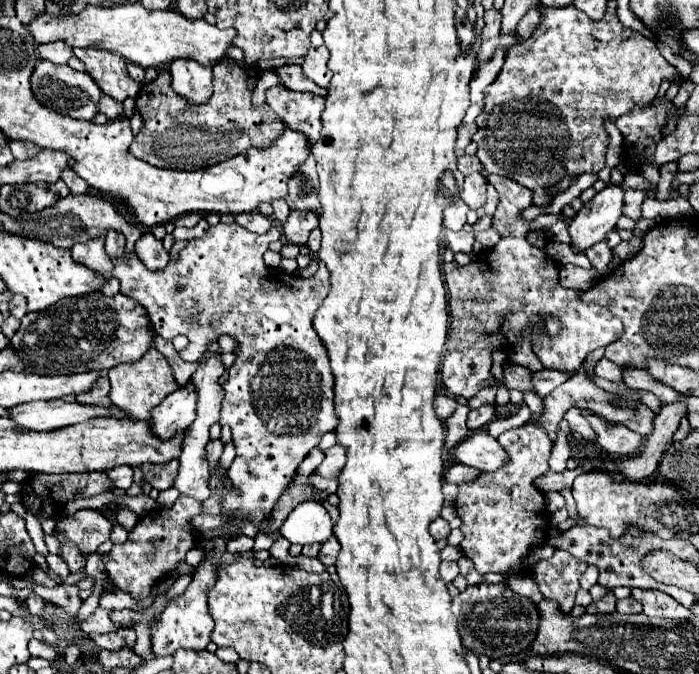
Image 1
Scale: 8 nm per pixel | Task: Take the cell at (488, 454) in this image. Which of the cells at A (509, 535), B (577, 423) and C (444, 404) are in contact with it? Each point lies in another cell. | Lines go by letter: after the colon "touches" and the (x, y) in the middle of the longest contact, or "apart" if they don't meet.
A: touches (504, 462)
B: apart
C: apart

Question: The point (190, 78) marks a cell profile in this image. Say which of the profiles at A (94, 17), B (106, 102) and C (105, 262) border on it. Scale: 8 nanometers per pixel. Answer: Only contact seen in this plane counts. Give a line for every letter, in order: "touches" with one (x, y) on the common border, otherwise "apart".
A: touches (192, 58)
B: apart
C: apart

